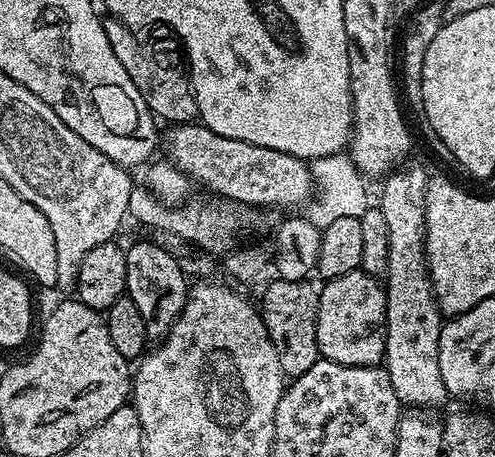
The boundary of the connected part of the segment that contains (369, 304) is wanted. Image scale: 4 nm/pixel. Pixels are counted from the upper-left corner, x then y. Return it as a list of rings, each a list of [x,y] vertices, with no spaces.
[[[358,268],[342,278],[331,278],[319,290],[317,300],[317,353],[326,362],[348,366],[375,366],[382,361],[385,345],[385,288],[374,275]]]

